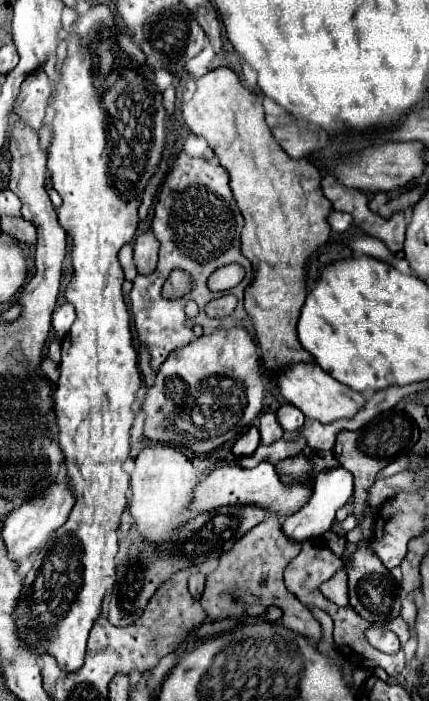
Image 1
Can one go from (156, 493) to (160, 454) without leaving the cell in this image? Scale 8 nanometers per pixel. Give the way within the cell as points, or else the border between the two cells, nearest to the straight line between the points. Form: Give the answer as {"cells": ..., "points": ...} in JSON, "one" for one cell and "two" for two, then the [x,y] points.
{"cells":"one","points":[[166,473]]}

